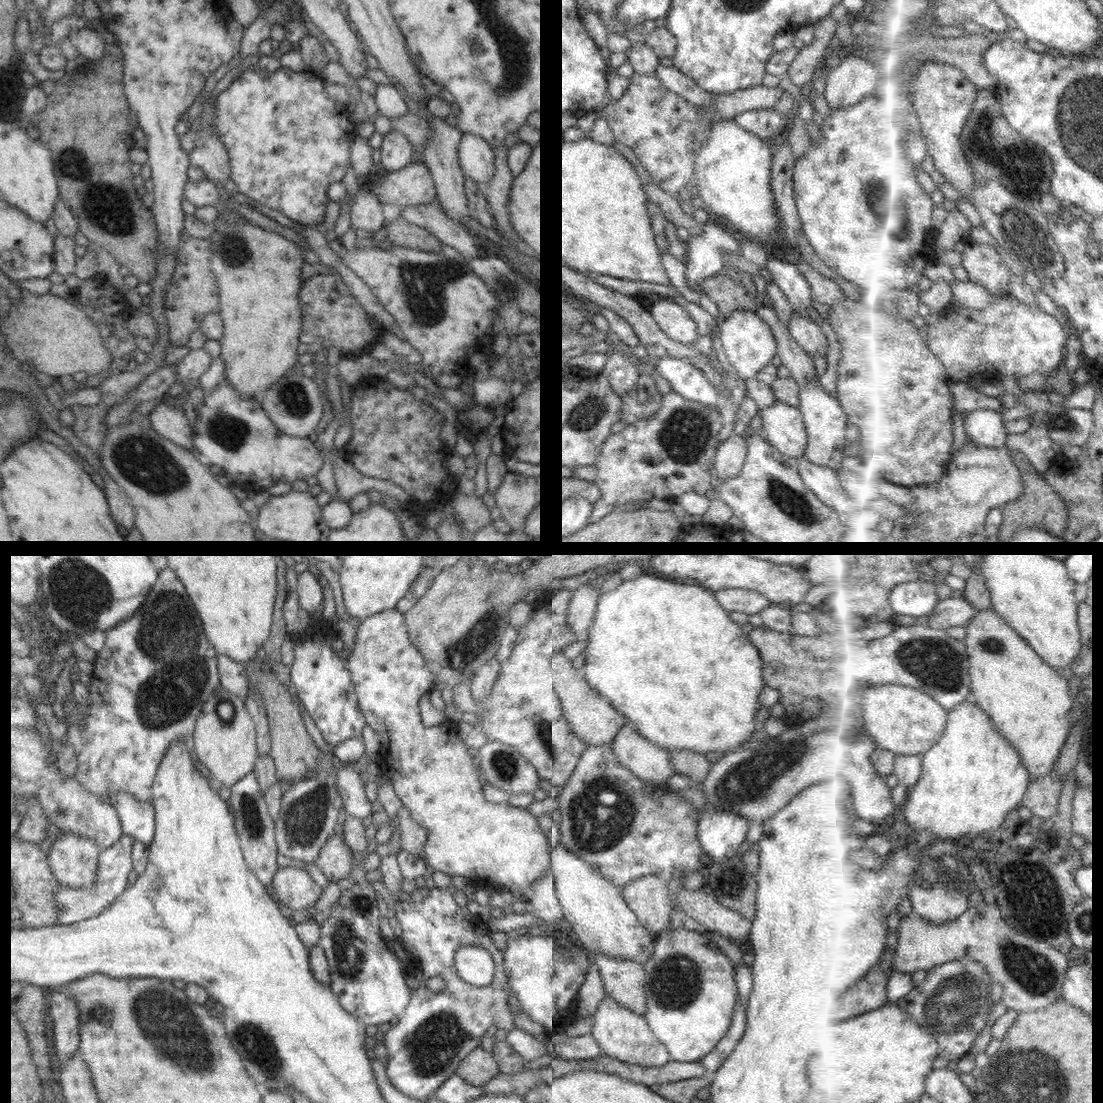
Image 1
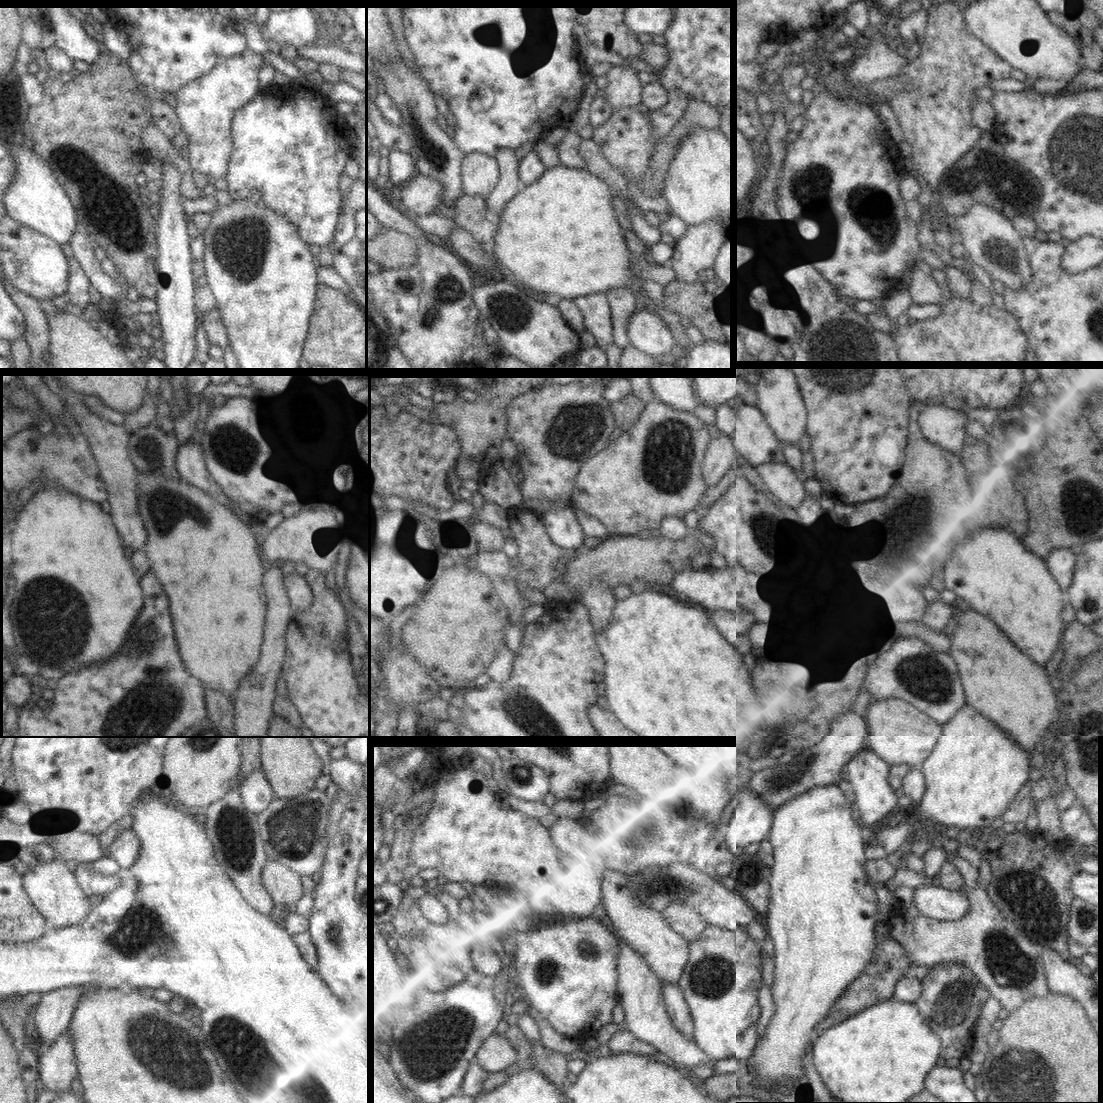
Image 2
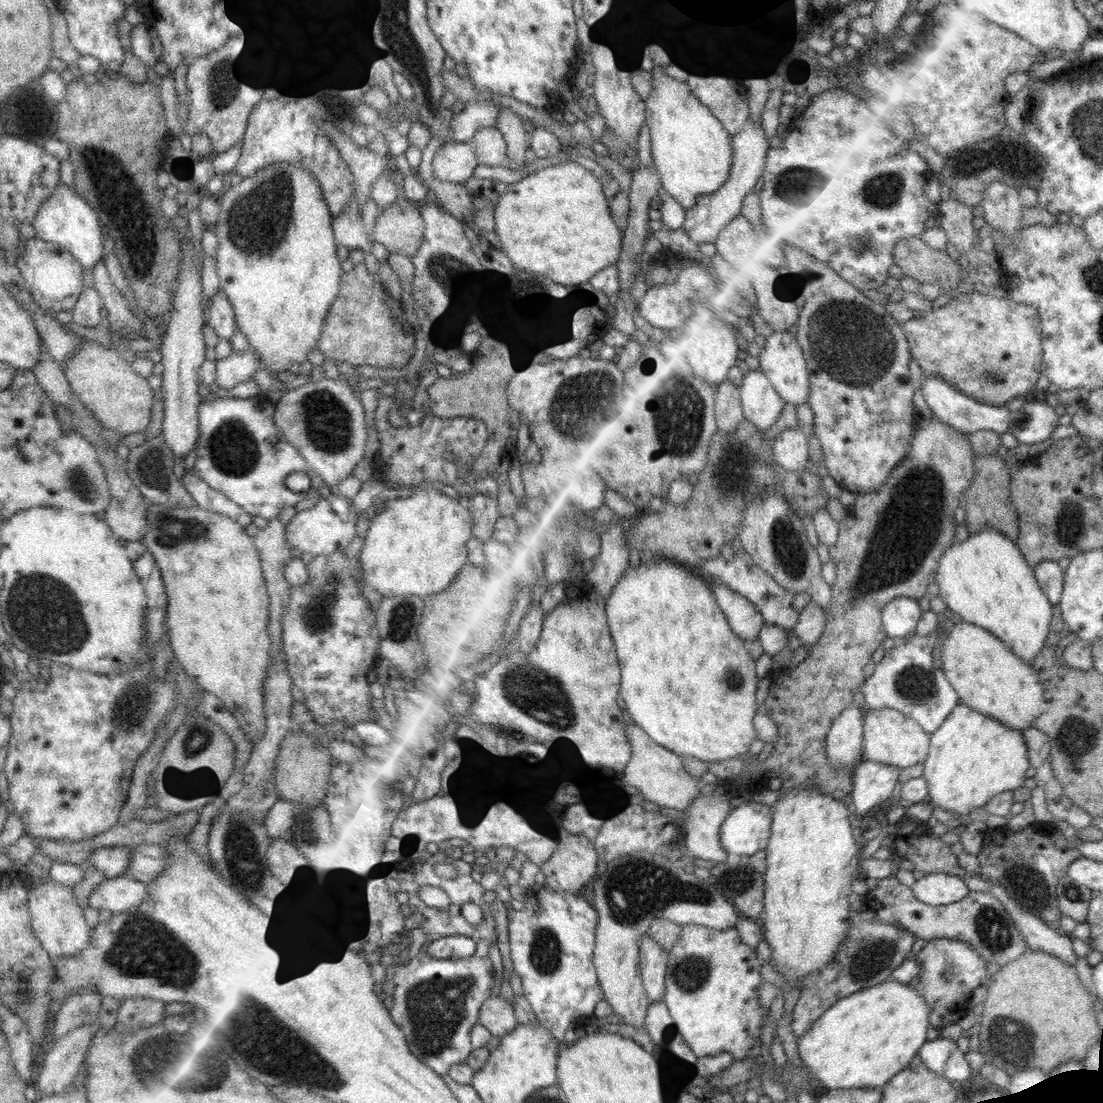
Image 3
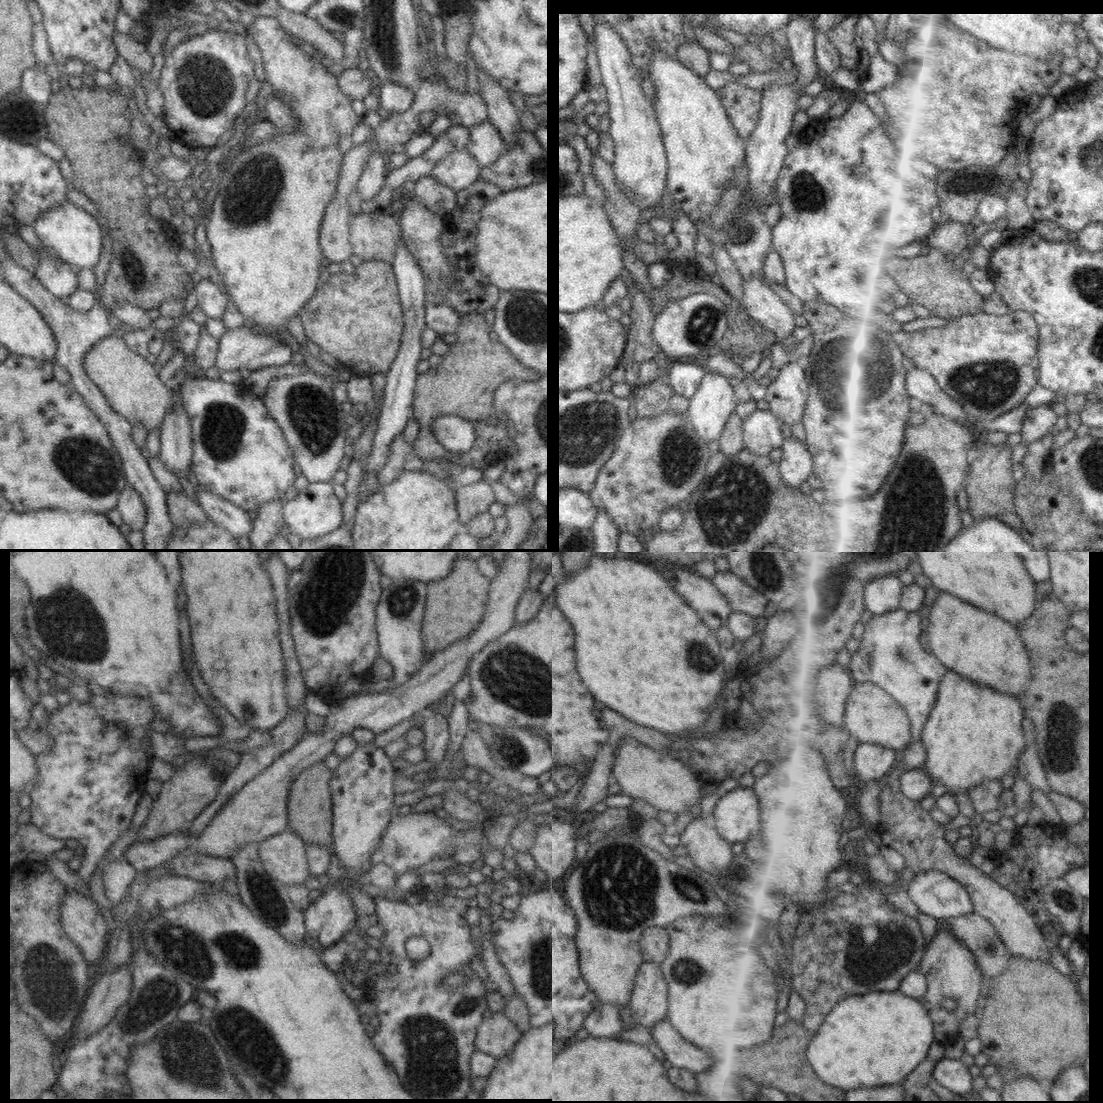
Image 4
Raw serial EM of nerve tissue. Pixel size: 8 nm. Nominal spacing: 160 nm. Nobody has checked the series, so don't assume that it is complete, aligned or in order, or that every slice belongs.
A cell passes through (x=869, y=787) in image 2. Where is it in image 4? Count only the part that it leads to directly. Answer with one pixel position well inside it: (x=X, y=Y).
(x=870, y=762)

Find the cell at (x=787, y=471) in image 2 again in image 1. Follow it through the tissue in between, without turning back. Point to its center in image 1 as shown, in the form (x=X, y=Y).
(x=820, y=480)

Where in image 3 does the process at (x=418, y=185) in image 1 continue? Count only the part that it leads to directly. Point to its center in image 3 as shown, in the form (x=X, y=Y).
(x=454, y=163)

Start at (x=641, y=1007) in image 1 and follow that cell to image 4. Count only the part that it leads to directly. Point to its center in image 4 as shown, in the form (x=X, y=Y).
(x=682, y=1055)

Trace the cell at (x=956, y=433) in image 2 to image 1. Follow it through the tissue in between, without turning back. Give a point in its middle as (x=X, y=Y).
(x=983, y=428)

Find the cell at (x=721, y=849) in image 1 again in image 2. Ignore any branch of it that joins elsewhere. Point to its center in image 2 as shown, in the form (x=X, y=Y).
(x=742, y=819)

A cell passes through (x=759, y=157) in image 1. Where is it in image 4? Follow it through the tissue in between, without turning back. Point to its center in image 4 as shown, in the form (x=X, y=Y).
(x=703, y=152)

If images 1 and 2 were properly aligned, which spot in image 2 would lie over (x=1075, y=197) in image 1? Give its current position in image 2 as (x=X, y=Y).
(x=1059, y=229)

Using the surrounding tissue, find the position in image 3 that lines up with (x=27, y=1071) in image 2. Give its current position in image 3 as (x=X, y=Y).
(x=23, y=1093)

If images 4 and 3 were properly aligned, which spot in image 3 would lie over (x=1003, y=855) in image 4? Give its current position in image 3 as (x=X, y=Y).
(x=1009, y=848)

